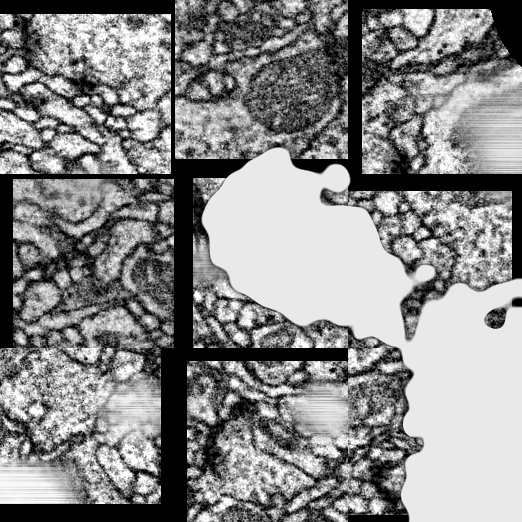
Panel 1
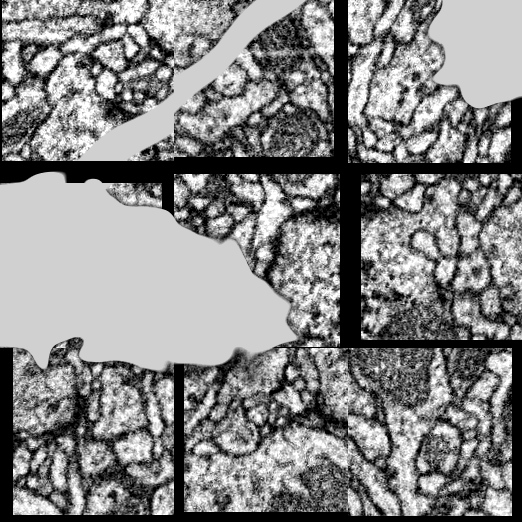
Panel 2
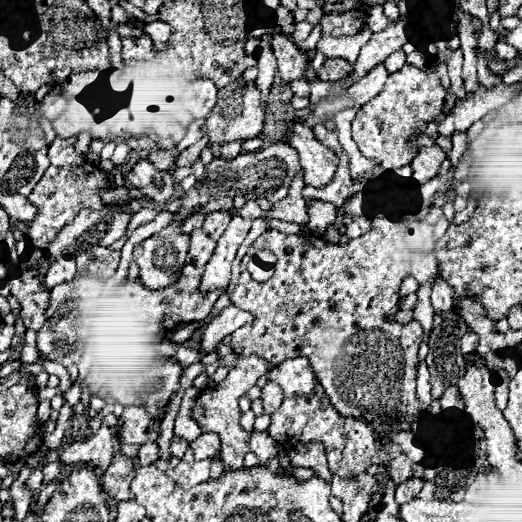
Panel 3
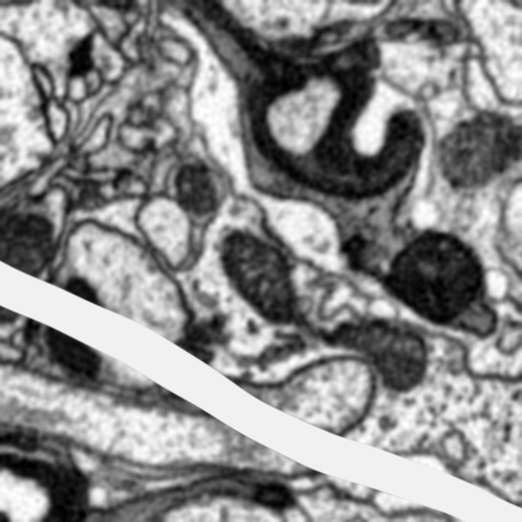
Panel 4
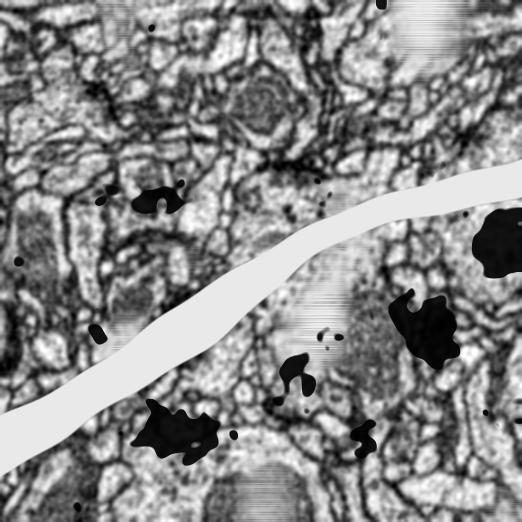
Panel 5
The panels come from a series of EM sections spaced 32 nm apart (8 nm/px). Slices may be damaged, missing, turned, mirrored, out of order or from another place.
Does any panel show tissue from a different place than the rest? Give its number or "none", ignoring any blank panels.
4

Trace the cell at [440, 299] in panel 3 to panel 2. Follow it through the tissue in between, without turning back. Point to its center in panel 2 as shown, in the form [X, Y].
[491, 298]

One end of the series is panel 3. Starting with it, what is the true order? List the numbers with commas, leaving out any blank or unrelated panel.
3, 1, 5, 2

